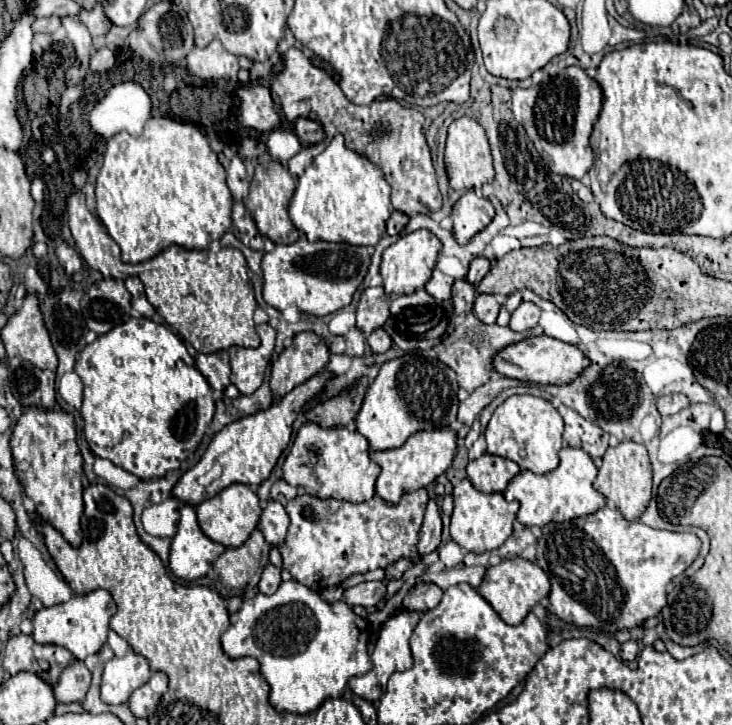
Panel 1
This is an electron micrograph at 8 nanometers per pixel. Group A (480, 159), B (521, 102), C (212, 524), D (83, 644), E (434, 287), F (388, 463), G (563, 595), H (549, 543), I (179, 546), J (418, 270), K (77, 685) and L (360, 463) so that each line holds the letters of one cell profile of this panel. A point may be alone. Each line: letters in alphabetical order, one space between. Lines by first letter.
A
B
C
D
E
F
G H
I
J
K
L

